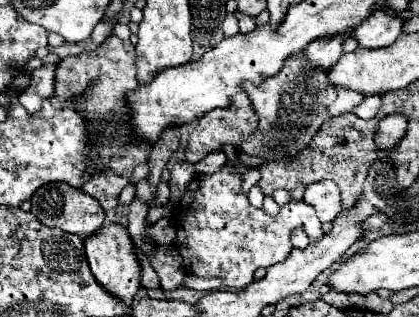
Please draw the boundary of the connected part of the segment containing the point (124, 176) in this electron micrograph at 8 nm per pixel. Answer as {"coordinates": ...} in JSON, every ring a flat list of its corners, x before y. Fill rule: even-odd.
{"coordinates":[[109,34,107,40,91,52,83,52,77,56,63,58,59,62,59,72,55,76,55,104,57,108,63,106,69,98,83,94,83,98,77,102,77,108,85,112,87,120,91,122,91,140,95,140,95,156,107,164,107,158,111,162,111,172,99,172,99,176,91,176,87,184,83,184,83,192,99,200,99,204,109,210,117,206,119,192,129,184,129,176,133,172,133,166,143,164,149,158,151,146,149,144,127,144,127,128,123,128,123,94,129,90,135,90,139,86,137,82,137,64,135,64,135,46,129,40,121,40,115,34],[89,82,95,82,93,86,87,86]]}

